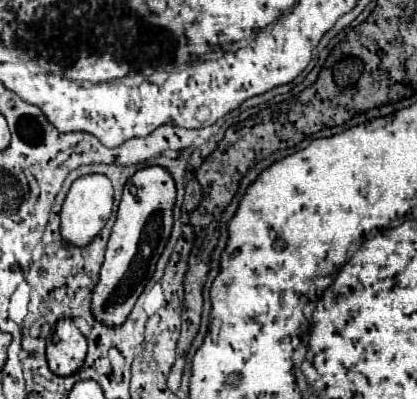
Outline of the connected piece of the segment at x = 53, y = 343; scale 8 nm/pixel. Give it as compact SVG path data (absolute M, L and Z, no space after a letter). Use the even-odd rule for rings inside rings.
M60 318L54 326L54 332L48 340L46 358L52 372L58 372L58 376L70 376L70 372L76 372L82 368L82 360L86 358L86 338L76 328L72 318Z

